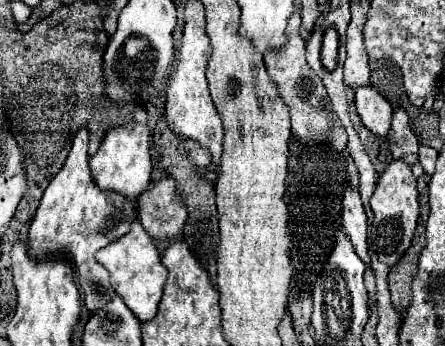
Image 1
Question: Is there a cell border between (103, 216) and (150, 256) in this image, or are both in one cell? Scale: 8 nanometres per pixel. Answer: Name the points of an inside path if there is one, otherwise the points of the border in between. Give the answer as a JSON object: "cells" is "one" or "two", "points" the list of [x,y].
{"cells":"two","points":[[97,263],[94,257],[96,251],[107,247],[114,241],[120,240],[130,231],[131,224],[137,220]]}

